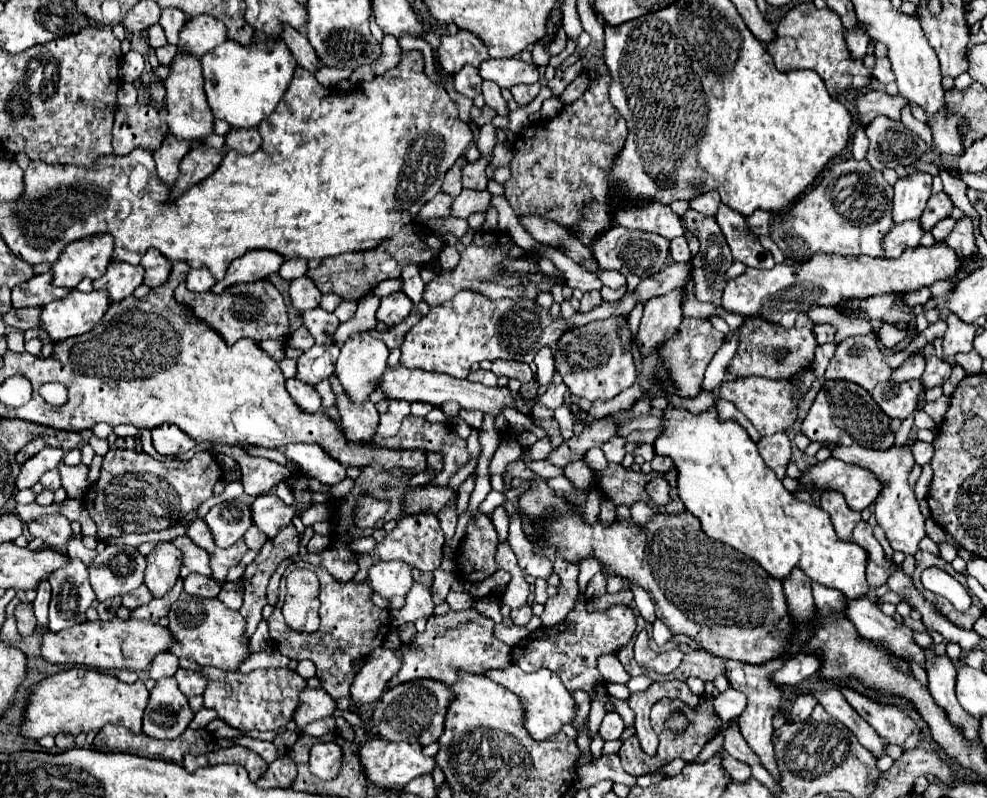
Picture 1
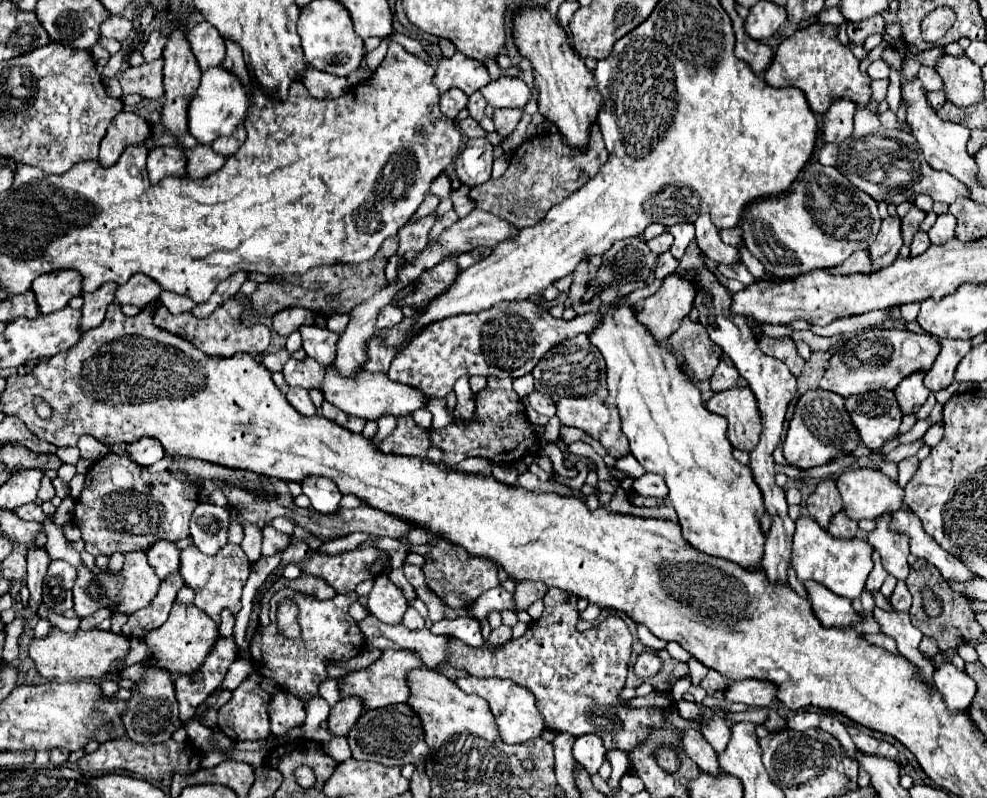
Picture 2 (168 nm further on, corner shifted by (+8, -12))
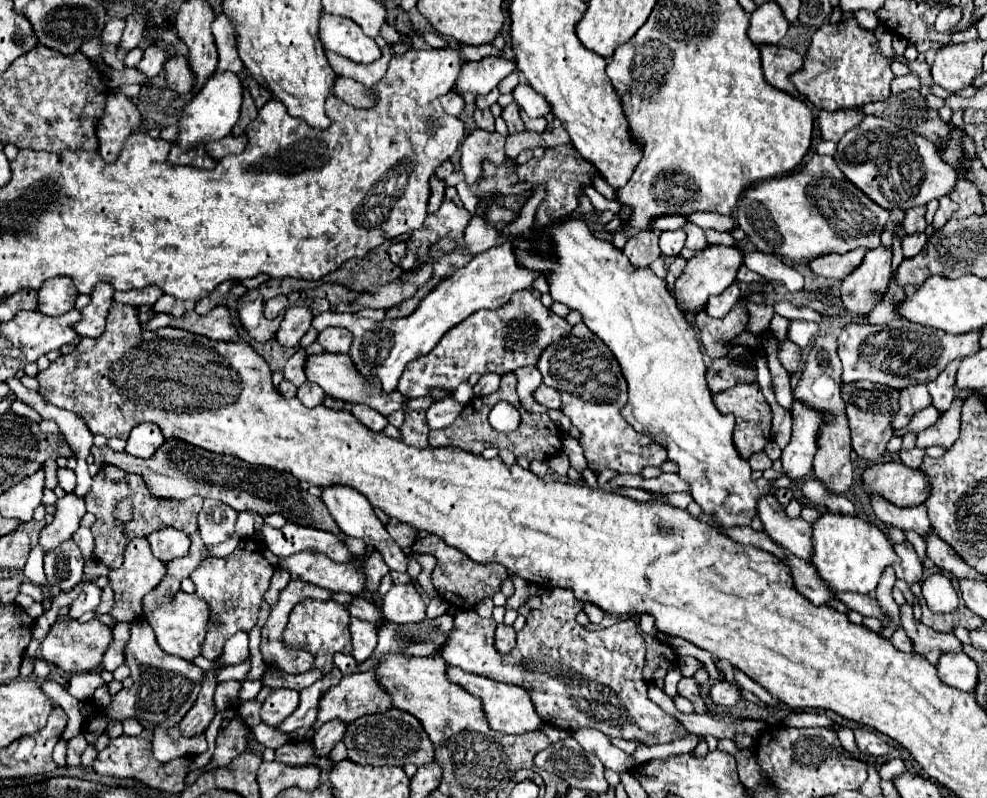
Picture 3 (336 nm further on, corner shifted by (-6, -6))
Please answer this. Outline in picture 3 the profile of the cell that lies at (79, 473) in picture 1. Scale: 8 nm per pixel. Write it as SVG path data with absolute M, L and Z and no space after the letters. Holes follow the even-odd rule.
M67 467L57 469L57 483L59 483L59 487L63 491L71 493L75 489L75 473L71 469L67 469Z

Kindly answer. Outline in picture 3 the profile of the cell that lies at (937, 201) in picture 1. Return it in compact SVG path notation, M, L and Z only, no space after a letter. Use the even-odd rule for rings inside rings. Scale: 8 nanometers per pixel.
M919 205L919 207L913 207L913 209L907 209L905 211L905 219L901 221L905 233L921 233L925 231L925 207Z

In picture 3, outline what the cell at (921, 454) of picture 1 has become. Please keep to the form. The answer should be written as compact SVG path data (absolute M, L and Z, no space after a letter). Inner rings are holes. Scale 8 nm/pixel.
M911 449L911 451L899 451L899 457L901 457L901 463L903 465L907 465L907 467L911 467L911 469L919 469L919 465L921 465L921 461L923 461L923 457L925 457L925 451L923 449Z

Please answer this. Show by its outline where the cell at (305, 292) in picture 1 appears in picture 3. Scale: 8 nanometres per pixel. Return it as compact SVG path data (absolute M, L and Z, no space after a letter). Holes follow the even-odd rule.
M289 307L275 339L283 347L297 347L301 337L309 331L311 321L313 321L313 315L307 307Z

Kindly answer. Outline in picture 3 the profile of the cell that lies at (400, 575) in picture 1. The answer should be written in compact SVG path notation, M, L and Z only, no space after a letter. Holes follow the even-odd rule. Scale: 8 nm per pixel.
M409 583L393 585L383 597L383 617L393 623L419 623L425 619L425 603L417 589Z

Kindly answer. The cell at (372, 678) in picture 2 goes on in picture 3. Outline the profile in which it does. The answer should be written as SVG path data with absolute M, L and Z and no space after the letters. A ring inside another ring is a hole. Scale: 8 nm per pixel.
M361 671L361 673L353 673L341 679L339 685L331 687L329 691L323 693L321 703L319 703L319 713L317 719L313 723L313 729L319 729L323 723L339 719L343 723L351 723L363 715L371 715L371 713L381 713L387 711L391 707L391 697L381 689L381 685L377 683L377 677L373 671Z

